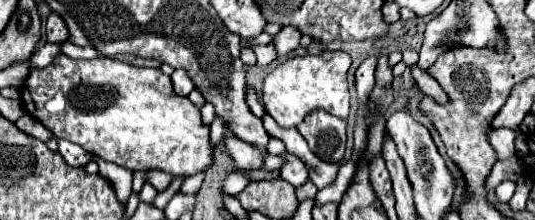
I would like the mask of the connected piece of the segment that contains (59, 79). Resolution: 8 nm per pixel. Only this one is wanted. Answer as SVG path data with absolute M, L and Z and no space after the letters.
M59 54L47 68L31 72L21 89L21 100L31 104L29 115L37 118L57 138L79 144L87 152L131 172L163 170L177 178L189 178L213 166L209 124L203 122L201 110L189 98L173 92L171 78L159 68L139 68L105 56L93 60L73 60Z

